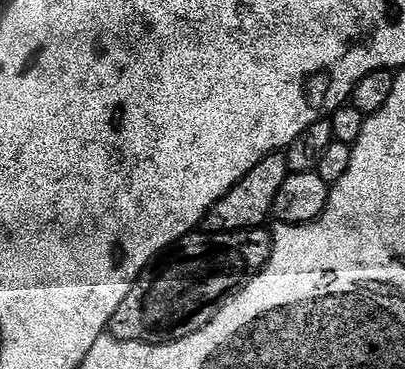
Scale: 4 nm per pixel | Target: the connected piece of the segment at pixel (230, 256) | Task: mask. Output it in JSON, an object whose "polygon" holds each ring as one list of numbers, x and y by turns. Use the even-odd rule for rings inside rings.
{"polygon":[[265,228,183,236,133,281,131,292,127,292,113,317,113,337,156,344,199,332,216,316,222,302,269,263,272,251,273,236]]}

